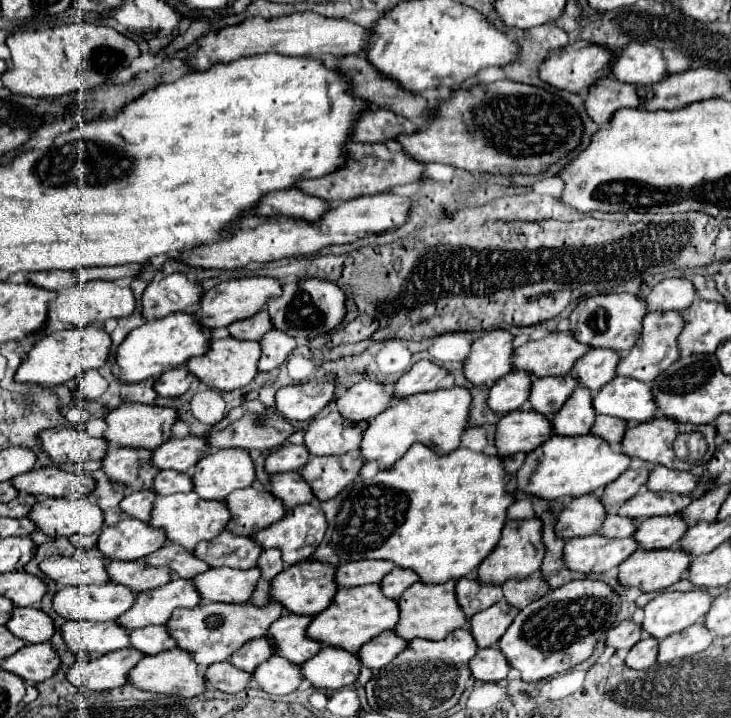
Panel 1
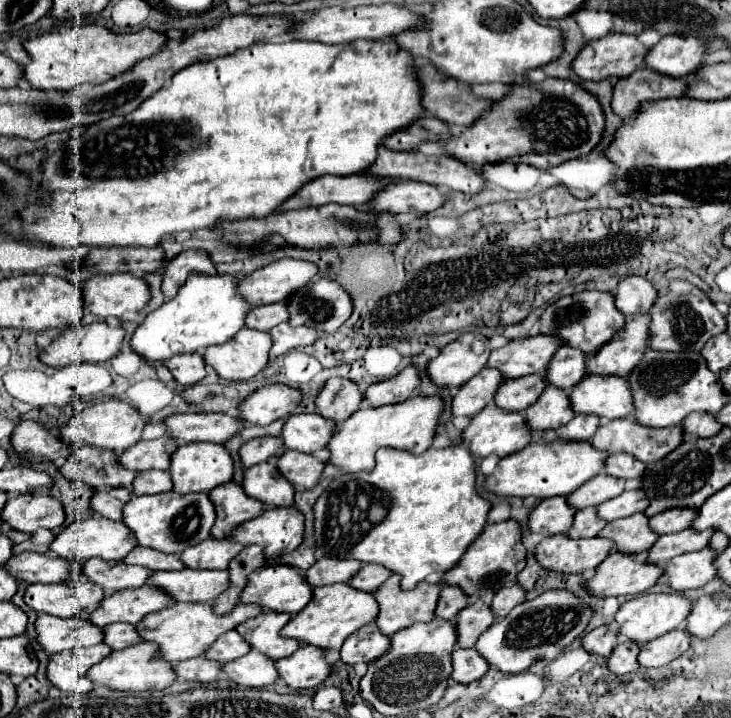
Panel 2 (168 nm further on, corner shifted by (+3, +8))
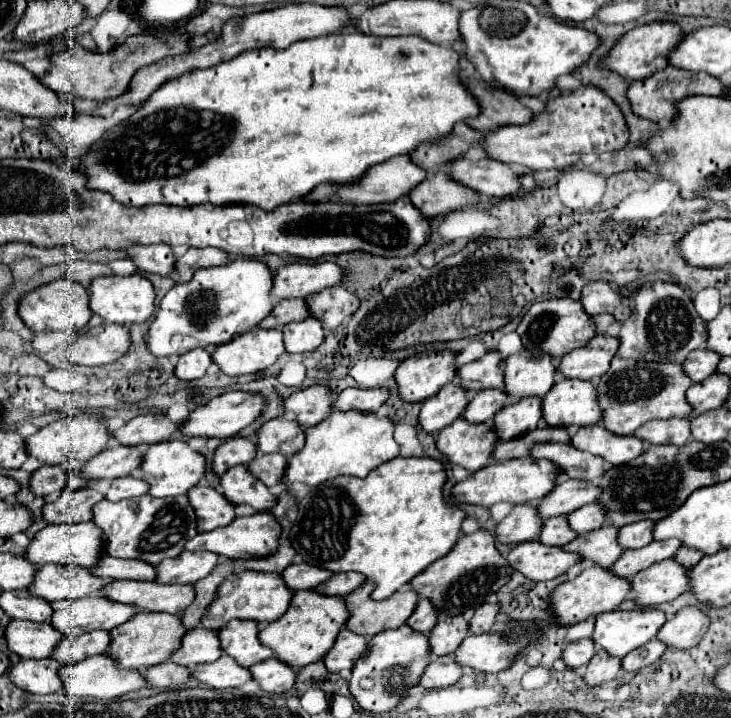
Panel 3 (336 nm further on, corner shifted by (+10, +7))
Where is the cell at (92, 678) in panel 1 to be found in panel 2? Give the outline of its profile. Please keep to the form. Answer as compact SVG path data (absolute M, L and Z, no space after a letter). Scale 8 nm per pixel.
M106 643L86 647L86 649L72 649L64 653L56 653L50 657L48 663L48 679L62 691L86 695L94 689L92 679L88 679L88 671L92 665L100 663L108 657L112 649Z

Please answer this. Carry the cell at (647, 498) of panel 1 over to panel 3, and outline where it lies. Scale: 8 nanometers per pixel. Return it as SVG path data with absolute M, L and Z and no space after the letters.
M587 504L587 506L581 506L579 510L571 512L567 516L567 522L569 522L569 528L575 532L575 534L585 534L585 532L593 532L601 526L605 526L605 518L601 518L601 506L595 504Z

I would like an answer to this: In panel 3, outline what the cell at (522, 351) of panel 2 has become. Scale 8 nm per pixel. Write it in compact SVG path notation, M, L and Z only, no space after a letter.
M487 352L483 358L459 366L459 384L469 392L479 392L487 388L501 390L501 354Z

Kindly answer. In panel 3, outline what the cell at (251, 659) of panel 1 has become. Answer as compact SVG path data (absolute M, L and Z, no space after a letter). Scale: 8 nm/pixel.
M205 628L187 630L181 638L181 646L171 654L171 662L181 666L215 662L221 656L221 646L217 644L217 632Z

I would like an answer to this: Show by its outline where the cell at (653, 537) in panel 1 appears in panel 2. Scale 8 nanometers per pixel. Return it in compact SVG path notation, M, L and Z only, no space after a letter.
M634 513L630 517L616 519L600 531L600 537L608 537L616 543L616 549L630 555L646 553L658 539L648 525L648 517L644 513Z

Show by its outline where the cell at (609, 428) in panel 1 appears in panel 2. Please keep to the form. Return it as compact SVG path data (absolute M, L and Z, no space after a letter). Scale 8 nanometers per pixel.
M578 415L568 425L556 429L556 437L572 439L572 441L584 441L584 437L590 439L596 433L600 423L602 423L602 419L596 415Z

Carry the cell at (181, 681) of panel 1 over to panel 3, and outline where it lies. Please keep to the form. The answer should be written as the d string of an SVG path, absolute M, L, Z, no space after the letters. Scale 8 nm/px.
M93 656L77 664L61 666L63 692L69 696L89 696L99 700L115 700L131 690L145 688L145 678L137 670L117 670L111 658Z

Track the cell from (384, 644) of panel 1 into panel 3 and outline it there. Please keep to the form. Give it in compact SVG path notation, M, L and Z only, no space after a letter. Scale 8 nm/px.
M341 628L333 648L325 654L323 662L329 672L341 672L343 668L353 668L353 662L361 656L361 650L365 650L365 638L353 634L347 628Z

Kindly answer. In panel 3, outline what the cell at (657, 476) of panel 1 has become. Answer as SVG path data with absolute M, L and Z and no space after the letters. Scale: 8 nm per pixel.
M537 442L531 448L531 456L551 460L565 476L575 480L595 482L605 472L605 462L601 458L563 442Z

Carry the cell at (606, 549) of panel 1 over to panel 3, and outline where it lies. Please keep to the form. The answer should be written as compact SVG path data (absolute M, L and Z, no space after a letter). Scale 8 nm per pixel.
M523 542L517 544L509 556L507 562L513 570L521 572L529 580L553 580L565 570L569 570L579 558L573 558L573 554L565 554L565 550L557 546L543 546L541 542Z

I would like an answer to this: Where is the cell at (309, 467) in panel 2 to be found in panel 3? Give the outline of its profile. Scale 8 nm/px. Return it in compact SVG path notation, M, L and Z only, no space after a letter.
M257 454L247 464L247 470L265 486L275 486L281 482L285 466L287 466L287 458L281 454Z

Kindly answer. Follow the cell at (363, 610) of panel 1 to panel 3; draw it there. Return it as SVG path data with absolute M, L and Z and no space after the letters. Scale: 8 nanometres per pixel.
M313 590L293 592L289 610L279 620L269 622L265 628L261 628L259 640L263 646L275 652L279 662L285 662L287 666L299 670L311 662L323 660L347 618L349 610L345 610L343 598L325 598L323 594L313 594Z

